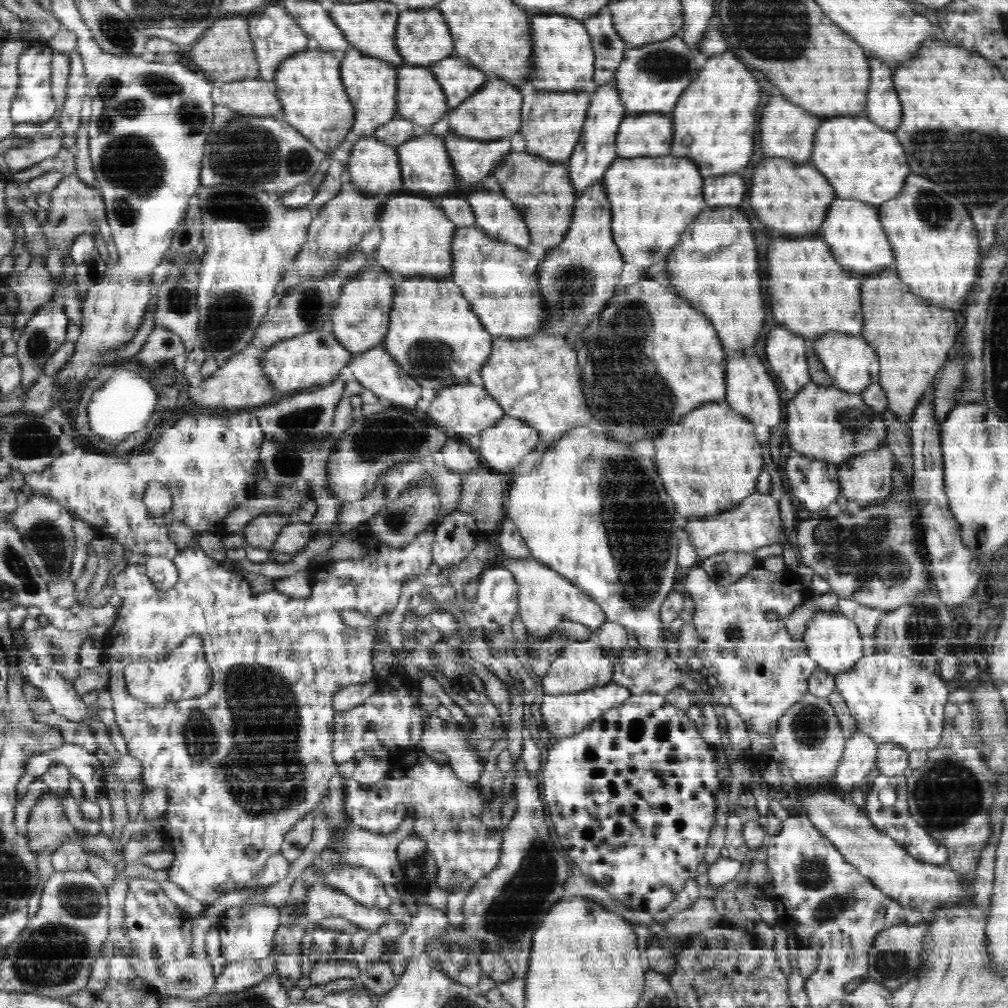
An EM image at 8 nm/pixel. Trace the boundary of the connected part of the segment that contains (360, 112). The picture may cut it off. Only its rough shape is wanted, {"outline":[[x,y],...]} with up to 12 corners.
{"outline":[[350,48],[344,89],[351,130],[370,137],[396,117],[397,70]]}

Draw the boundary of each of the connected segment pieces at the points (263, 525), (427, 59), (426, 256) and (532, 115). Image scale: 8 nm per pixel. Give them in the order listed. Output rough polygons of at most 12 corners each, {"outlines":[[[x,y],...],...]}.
{"outlines":[[[260,514],[244,527],[244,544],[272,550],[294,514]],[[436,6],[399,14],[396,47],[403,64],[426,65],[454,54]],[[389,196],[386,272],[447,277],[458,226],[430,198]],[[592,91],[523,94],[526,152],[570,160]]]}

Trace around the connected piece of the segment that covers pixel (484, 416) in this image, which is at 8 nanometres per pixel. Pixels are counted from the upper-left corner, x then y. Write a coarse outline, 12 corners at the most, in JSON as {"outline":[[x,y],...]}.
{"outline":[[478,384],[452,385],[426,411],[448,438],[469,437],[504,418]]}

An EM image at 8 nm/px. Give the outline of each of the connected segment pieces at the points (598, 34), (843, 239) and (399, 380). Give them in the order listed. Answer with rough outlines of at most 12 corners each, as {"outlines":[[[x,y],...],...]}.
{"outlines":[[[611,10],[582,20],[594,49],[593,88],[612,81],[626,43]],[[836,200],[818,236],[846,270],[880,274],[895,252],[879,209]],[[382,344],[347,366],[362,387],[394,406],[415,408],[420,383]]]}

